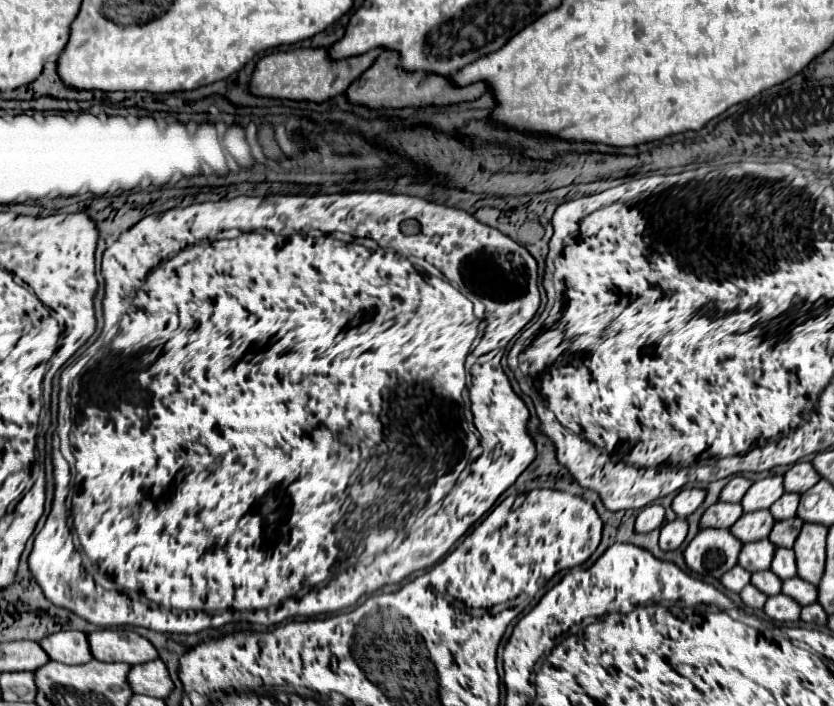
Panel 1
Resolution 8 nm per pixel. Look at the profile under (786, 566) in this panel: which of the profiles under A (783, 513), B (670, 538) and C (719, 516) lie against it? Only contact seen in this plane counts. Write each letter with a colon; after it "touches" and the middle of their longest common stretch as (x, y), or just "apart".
A: apart
B: apart
C: apart

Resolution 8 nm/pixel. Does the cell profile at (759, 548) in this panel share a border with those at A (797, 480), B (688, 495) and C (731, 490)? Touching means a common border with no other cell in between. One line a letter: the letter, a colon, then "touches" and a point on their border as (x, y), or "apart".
A: apart
B: apart
C: apart

